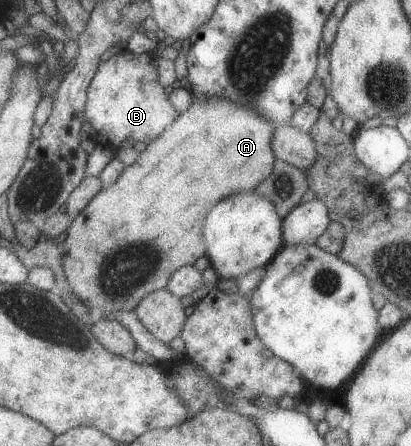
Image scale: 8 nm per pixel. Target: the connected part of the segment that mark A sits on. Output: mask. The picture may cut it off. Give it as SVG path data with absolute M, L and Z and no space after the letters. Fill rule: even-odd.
M217 96L194 97L193 105L172 127L148 144L139 159L74 218L61 245L68 287L89 307L101 309L107 317L117 310L135 310L146 295L167 288L177 270L207 256L204 229L209 211L223 197L252 192L273 173L278 160L272 146L276 127L257 110L237 102Z

